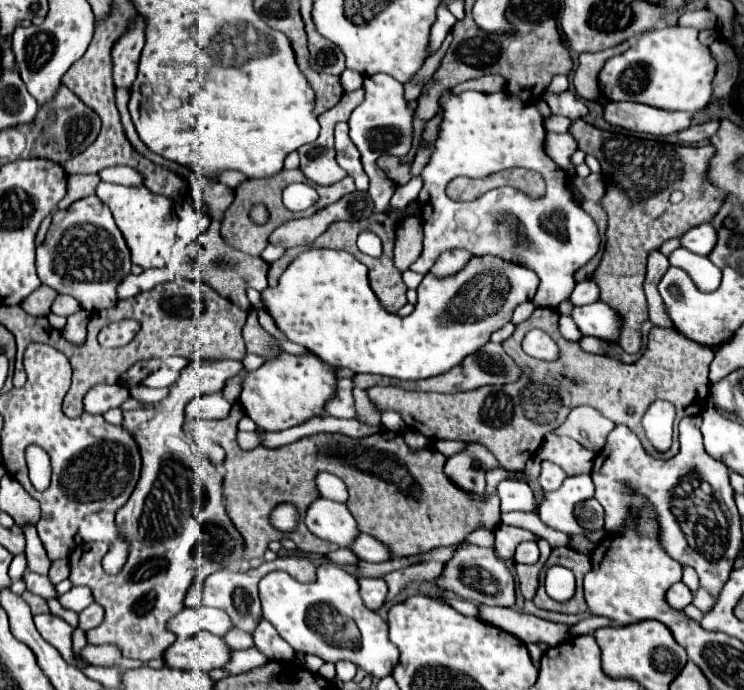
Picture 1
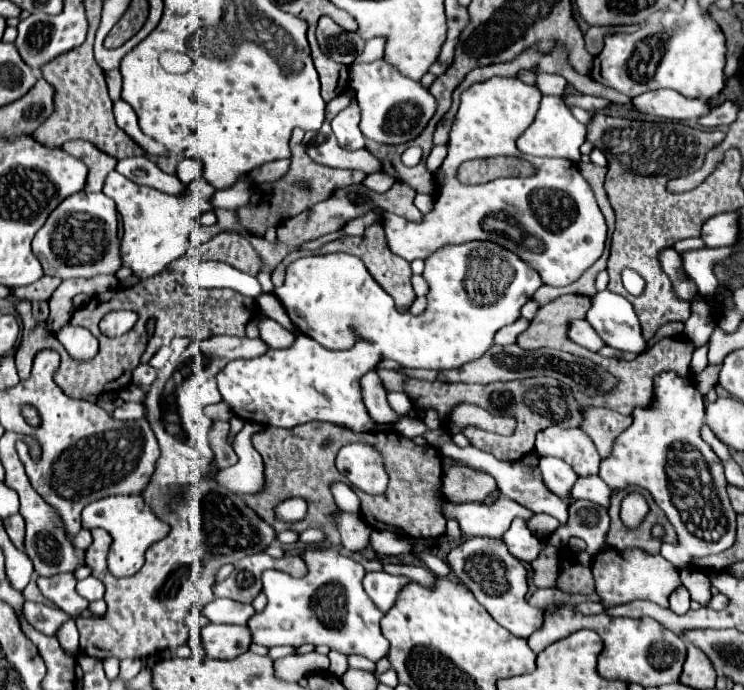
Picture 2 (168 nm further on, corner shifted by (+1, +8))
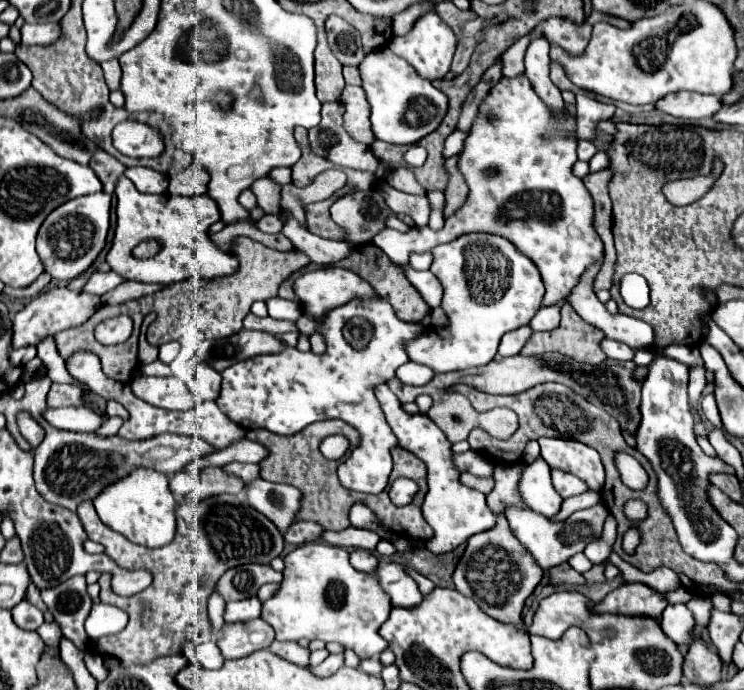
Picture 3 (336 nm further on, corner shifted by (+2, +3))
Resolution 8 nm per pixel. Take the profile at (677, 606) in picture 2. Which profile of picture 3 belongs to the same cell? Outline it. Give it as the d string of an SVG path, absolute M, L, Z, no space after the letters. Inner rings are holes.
M669 604L661 616L663 634L673 640L679 648L689 646L695 636L695 618L685 604Z

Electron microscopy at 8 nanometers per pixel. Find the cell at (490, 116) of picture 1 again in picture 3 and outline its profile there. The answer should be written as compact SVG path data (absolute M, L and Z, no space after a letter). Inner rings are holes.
M525 74L515 78L501 78L485 102L481 104L479 116L471 126L471 134L465 140L465 148L459 154L461 174L465 174L465 182L469 186L467 202L445 220L445 226L439 232L433 232L429 226L411 228L401 234L397 230L385 228L381 234L373 238L373 244L381 248L387 258L395 264L409 264L411 252L429 252L437 244L451 242L453 238L469 232L493 232L505 238L511 238L513 244L529 256L541 272L545 284L545 296L541 306L553 306L559 300L569 296L569 290L579 282L585 266L603 256L603 242L597 238L593 230L593 200L585 190L583 182L573 176L571 166L577 162L577 122L575 114L553 114L547 104L535 94L531 82Z

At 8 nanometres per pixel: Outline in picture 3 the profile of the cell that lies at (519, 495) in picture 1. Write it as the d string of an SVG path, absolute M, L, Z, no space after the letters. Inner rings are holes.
M543 458L535 460L525 468L523 478L519 482L519 492L531 510L551 518L561 510L563 498L551 486L549 474L551 468L547 466L547 462Z

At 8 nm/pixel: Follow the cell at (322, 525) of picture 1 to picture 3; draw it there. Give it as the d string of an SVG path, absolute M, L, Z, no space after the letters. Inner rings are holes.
M353 550L351 552L351 564L359 570L359 572L365 572L365 574L375 574L377 566L379 566L379 560L369 552L369 550Z

